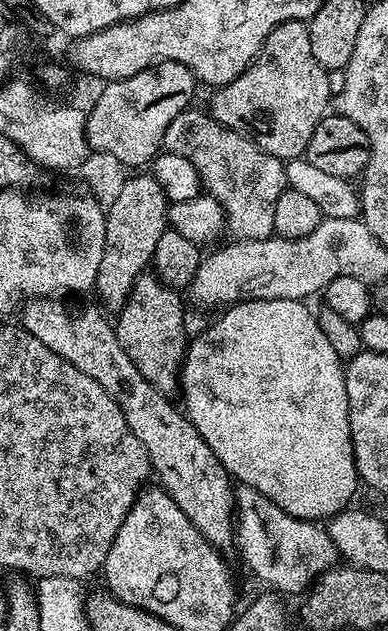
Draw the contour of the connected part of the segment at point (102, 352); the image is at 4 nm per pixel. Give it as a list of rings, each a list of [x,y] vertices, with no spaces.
[[[54,296],[29,299],[21,307],[21,310],[23,309],[22,319],[20,319],[22,329],[36,336],[36,340],[40,340],[44,348],[52,348],[56,356],[80,368],[84,376],[92,376],[92,380],[96,380],[96,384],[100,384],[100,388],[104,388],[104,392],[108,392],[108,396],[112,396],[112,400],[118,402],[118,407],[124,412],[124,420],[128,420],[128,428],[132,428],[136,440],[140,440],[140,444],[144,444],[144,452],[148,452],[153,477],[155,479],[158,477],[157,485],[165,490],[168,496],[172,496],[172,500],[176,500],[180,512],[184,512],[184,516],[192,520],[192,524],[211,546],[223,548],[222,546],[228,545],[229,542],[231,545],[236,538],[235,487],[232,485],[230,475],[220,464],[220,460],[216,460],[216,452],[212,452],[212,448],[204,444],[204,436],[196,432],[196,428],[185,413],[177,405],[174,407],[167,395],[159,392],[152,384],[148,384],[144,376],[140,376],[136,364],[128,360],[128,352],[124,352],[124,348],[120,348],[120,340],[116,340],[114,322],[106,319],[107,315],[101,309],[82,310],[78,315],[74,315],[69,314],[65,304],[58,301],[62,300]]]

